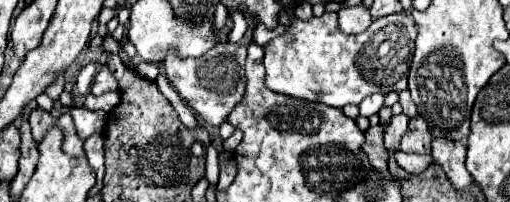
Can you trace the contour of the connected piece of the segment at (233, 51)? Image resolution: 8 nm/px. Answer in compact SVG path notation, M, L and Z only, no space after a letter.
M246 16L246 21L248 29L237 44L219 42L201 58L181 58L177 52L167 52L161 62L161 68L165 70L171 86L211 126L223 124L245 94L245 56L254 32L253 20Z

